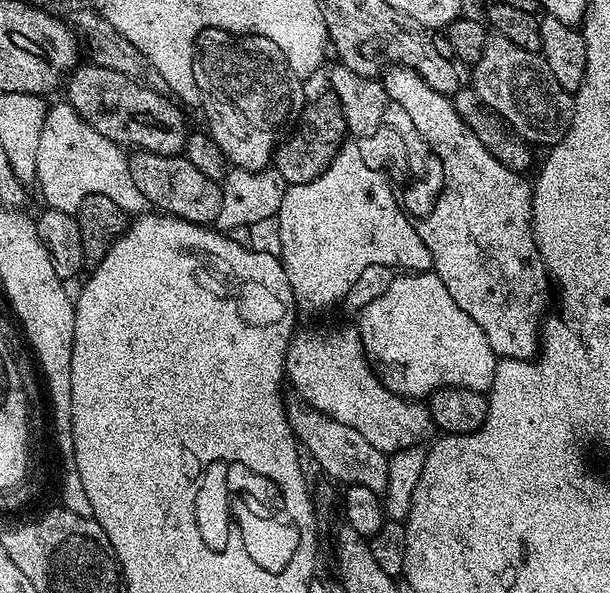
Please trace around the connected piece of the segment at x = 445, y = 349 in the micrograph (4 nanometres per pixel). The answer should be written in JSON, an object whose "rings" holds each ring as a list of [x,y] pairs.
{"rings":[[[431,271],[400,274],[390,282],[386,294],[378,294],[374,302],[360,309],[358,331],[364,355],[371,361],[372,370],[389,392],[395,396],[427,398],[440,388],[465,388],[487,393],[496,373],[498,357],[490,346],[482,326],[450,298],[450,290]]]}

